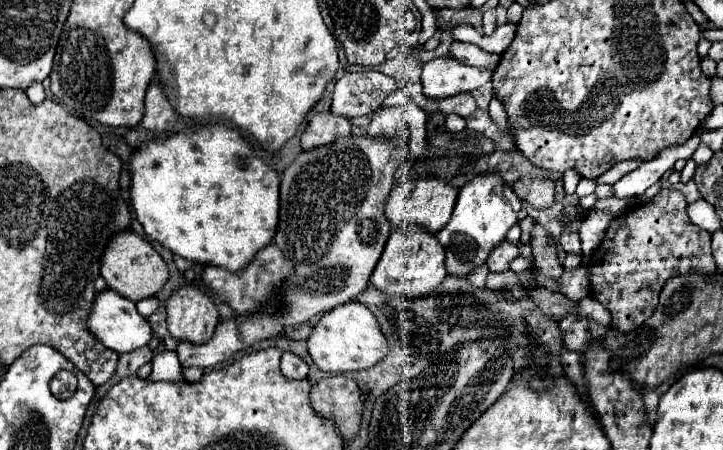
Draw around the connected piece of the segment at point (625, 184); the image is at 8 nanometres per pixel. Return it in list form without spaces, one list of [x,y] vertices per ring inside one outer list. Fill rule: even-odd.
[[[695,134],[683,146],[665,148],[663,152],[659,152],[659,156],[655,156],[655,160],[643,162],[637,170],[633,170],[627,176],[623,176],[613,186],[613,194],[617,198],[635,198],[635,196],[641,196],[651,184],[661,180],[663,172],[671,170],[677,160],[681,160],[681,158],[689,160],[693,156],[693,152],[697,150],[697,146],[699,146],[699,136]]]

